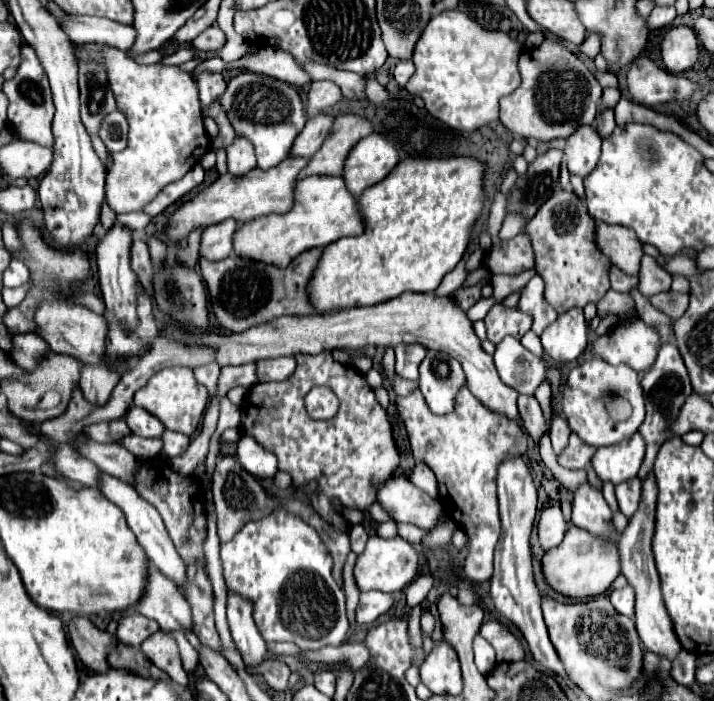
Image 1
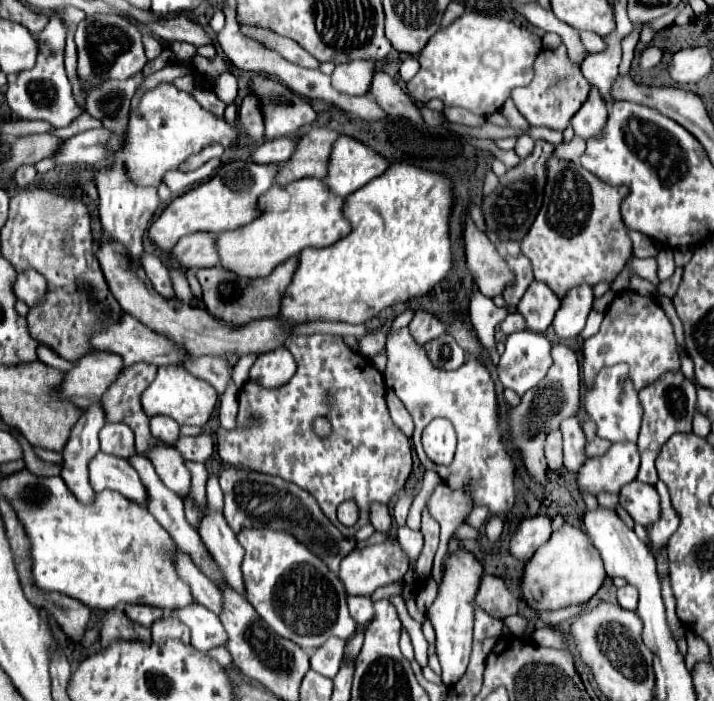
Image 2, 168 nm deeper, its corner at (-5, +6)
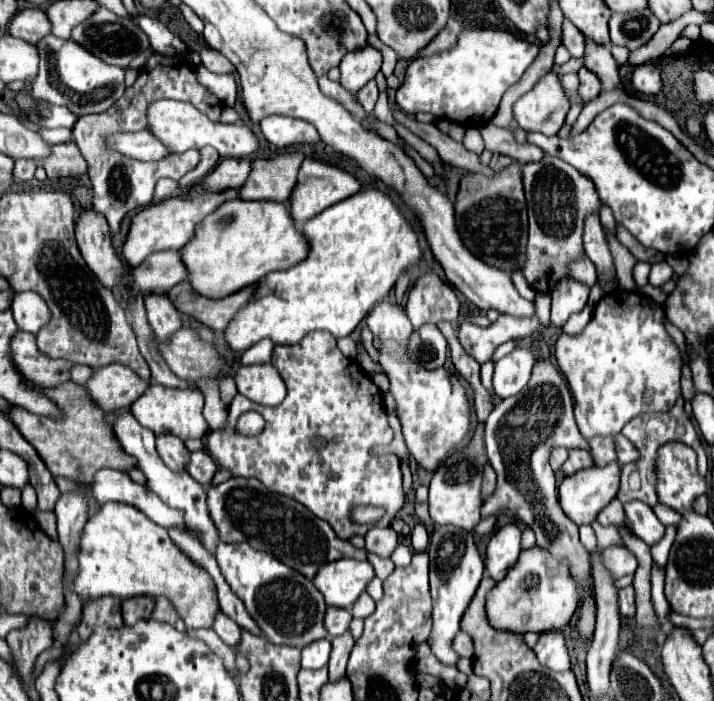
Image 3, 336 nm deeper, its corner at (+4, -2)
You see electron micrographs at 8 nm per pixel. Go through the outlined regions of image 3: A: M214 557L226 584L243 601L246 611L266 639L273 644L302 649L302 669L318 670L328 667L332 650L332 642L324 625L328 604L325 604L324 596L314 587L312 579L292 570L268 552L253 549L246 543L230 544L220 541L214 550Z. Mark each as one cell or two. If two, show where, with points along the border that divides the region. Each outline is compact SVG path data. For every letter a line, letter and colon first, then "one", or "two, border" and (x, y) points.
A: two, border (328, 638), (315, 639), (301, 648)

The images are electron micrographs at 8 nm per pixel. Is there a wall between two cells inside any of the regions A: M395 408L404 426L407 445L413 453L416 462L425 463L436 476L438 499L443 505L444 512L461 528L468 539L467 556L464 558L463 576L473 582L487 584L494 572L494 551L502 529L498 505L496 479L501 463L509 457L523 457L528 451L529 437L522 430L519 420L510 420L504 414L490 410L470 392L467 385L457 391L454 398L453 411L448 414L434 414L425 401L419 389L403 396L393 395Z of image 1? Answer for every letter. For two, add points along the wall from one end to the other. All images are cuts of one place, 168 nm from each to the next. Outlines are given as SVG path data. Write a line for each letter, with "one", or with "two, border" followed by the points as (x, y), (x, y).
A: one

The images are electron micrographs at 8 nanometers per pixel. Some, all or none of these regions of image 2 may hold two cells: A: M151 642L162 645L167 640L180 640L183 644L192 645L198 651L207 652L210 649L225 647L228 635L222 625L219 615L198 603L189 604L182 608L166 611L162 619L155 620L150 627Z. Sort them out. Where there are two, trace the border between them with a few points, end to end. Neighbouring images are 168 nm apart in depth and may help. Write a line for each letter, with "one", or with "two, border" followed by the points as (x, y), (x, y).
A: two, border (165, 613), (187, 627), (190, 632), (191, 644)

